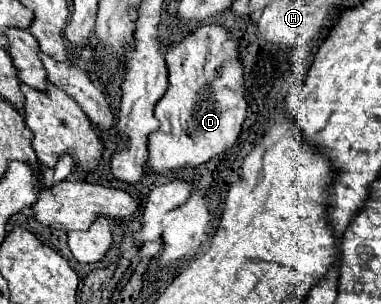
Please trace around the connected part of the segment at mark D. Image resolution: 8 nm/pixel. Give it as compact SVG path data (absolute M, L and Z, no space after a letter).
M198 25L166 51L168 91L156 105L160 129L150 135L148 165L156 173L172 173L180 167L202 165L234 145L246 119L244 67L240 63L240 43L230 39L224 25Z

